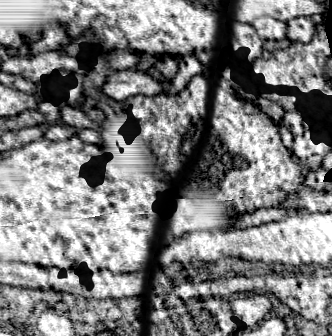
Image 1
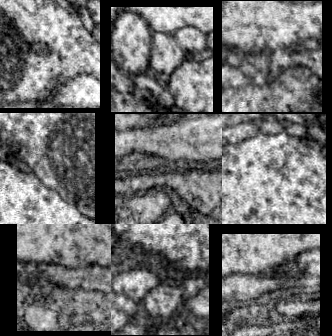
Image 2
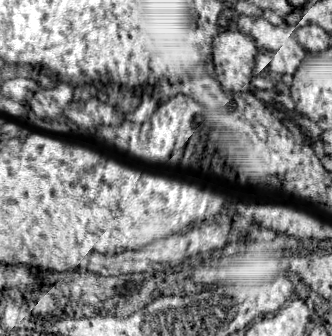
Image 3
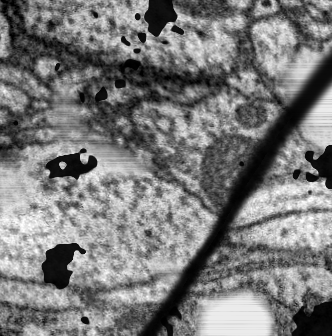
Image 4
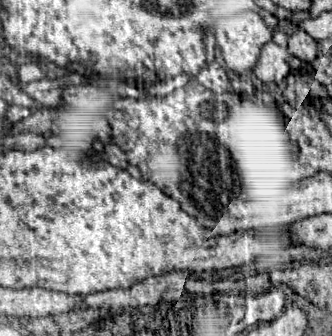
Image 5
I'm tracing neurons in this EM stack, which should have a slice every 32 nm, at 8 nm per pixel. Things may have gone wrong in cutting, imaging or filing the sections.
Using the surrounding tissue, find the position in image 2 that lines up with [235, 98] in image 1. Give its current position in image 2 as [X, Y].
[145, 106]

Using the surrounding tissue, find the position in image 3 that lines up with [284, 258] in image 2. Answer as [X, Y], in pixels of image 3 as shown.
[207, 209]

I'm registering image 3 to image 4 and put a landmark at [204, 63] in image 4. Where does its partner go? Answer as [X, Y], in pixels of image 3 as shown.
[165, 74]

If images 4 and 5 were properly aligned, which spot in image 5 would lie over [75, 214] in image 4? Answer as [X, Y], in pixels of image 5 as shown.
[58, 223]

